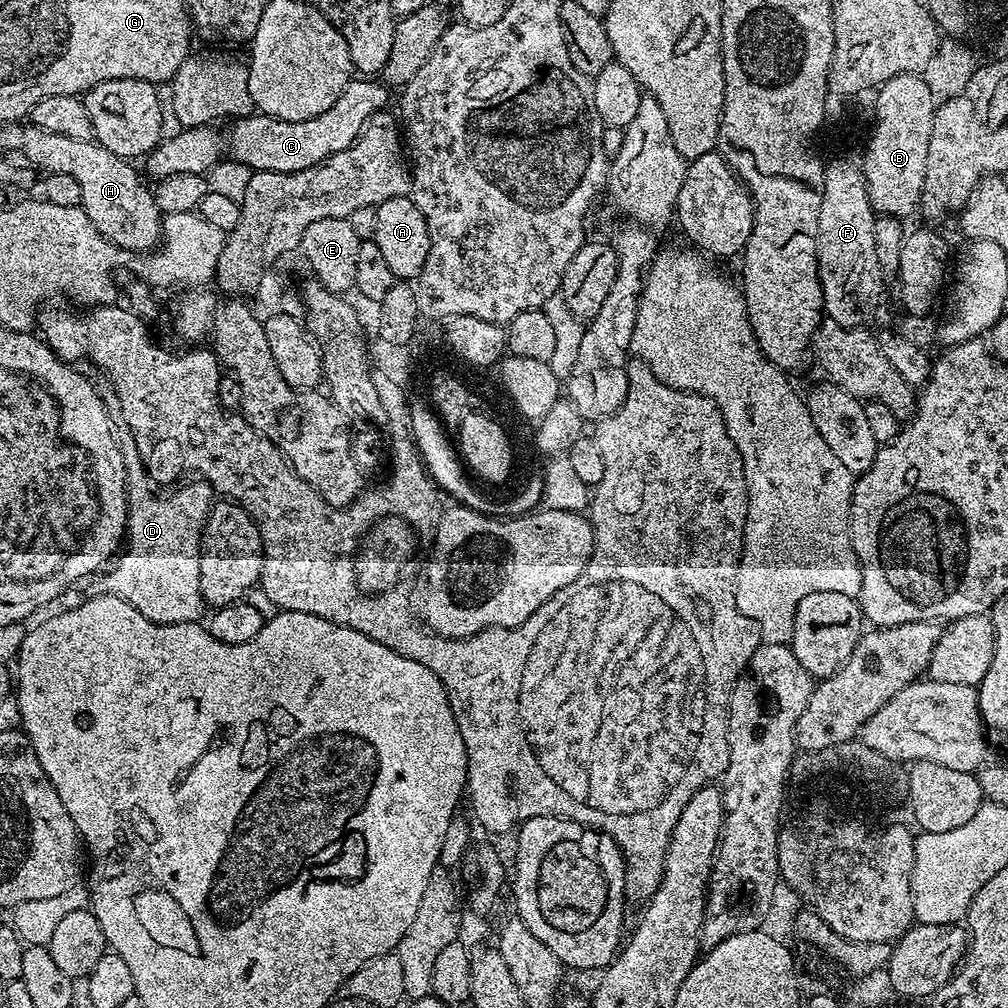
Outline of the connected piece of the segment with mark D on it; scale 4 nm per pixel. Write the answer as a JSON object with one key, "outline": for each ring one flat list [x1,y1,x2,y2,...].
{"outline":[[124,434,124,437,122,438,119,437,118,447,120,450,120,459,122,461,122,475,124,477,124,494,128,498,128,523,126,525,126,547,123,549,123,552,125,551,124,557,122,557,120,561,118,561,119,559,115,561,115,564,117,563,116,569,113,570,112,577,110,577,108,580,109,586,112,587,109,589,111,589,111,591,115,593,115,595,121,596,126,602,130,602,130,606,134,606,134,610,138,610,138,614,142,614,150,622,154,622,155,624,190,624,190,623,193,623,193,621,195,621,197,617,196,617,195,610,192,608,196,608,198,606,201,607,201,604,202,604,202,601,200,599,200,541,202,539,202,533,204,532,204,522,205,520,208,519,209,507,213,503,213,500,214,500,214,493,212,489,208,487,207,483,205,483,205,481,199,478,193,479,194,481,193,484,181,483,179,486,161,486,157,484,156,481,152,479,148,469,145,468,144,463,140,461,140,455,138,454,138,450,136,449,136,443,134,442,134,438,132,437,131,434]]}

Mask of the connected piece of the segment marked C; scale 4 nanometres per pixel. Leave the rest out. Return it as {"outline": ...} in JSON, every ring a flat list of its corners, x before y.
{"outline":[[354,78,338,96,334,106,314,118,290,122,251,114,233,119,232,129,228,132,227,155,257,172,297,172,348,149,373,113,387,107,389,89,381,81,372,80,375,79]]}

